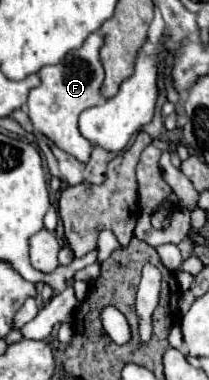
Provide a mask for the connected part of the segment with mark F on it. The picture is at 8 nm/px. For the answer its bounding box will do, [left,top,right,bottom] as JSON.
[28,33,104,161]

